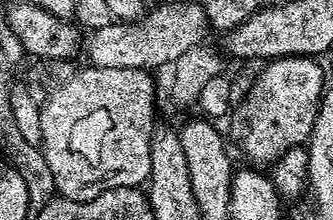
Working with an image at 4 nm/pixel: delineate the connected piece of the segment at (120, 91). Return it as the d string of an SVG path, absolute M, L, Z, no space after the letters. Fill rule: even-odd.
M90 65L84 66L83 68L76 70L73 77L69 77L69 81L65 81L65 85L61 85L61 89L57 89L57 93L53 93L47 99L46 103L42 104L39 109L39 116L41 117L41 137L43 138L41 144L41 150L45 161L49 161L49 169L53 173L53 181L55 182L55 190L62 198L65 199L76 199L77 201L89 201L93 197L97 197L101 193L105 193L109 189L114 187L137 187L142 188L144 184L150 180L151 177L151 135L155 132L157 126L157 120L155 120L155 83L151 80L152 72L142 67L129 67L127 69L105 69L104 67L92 67Z

